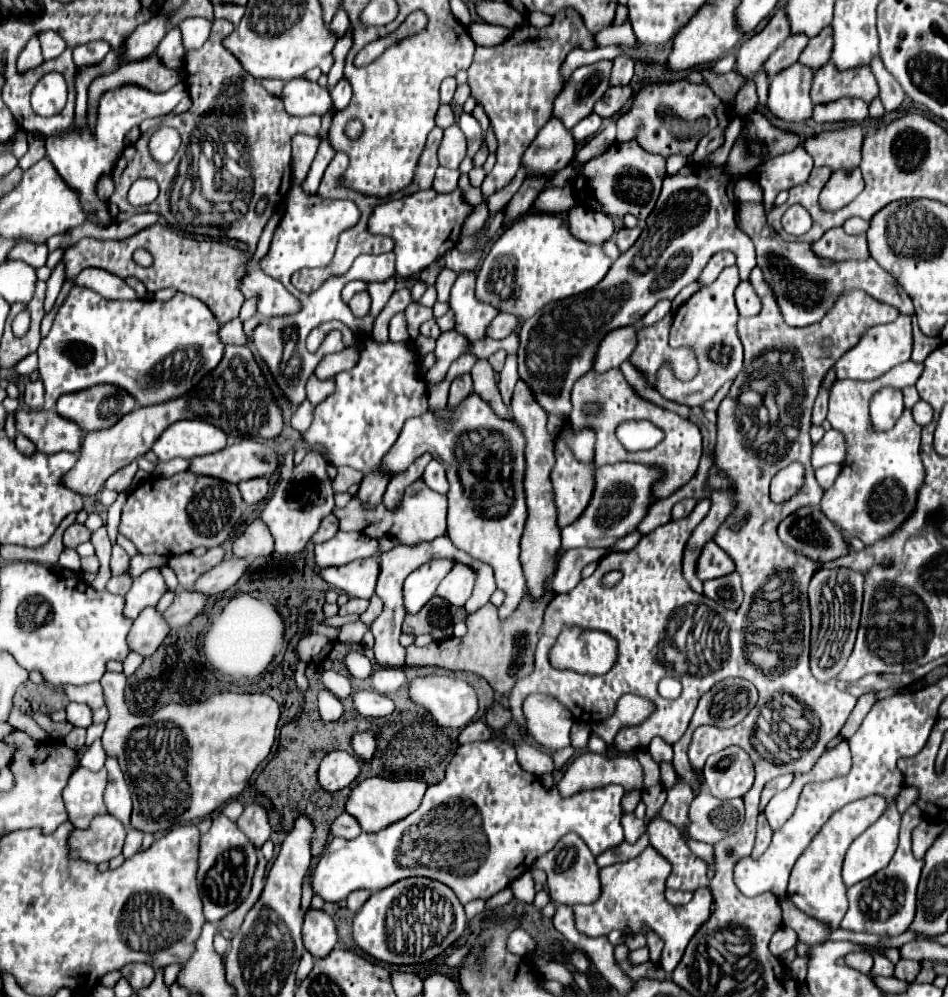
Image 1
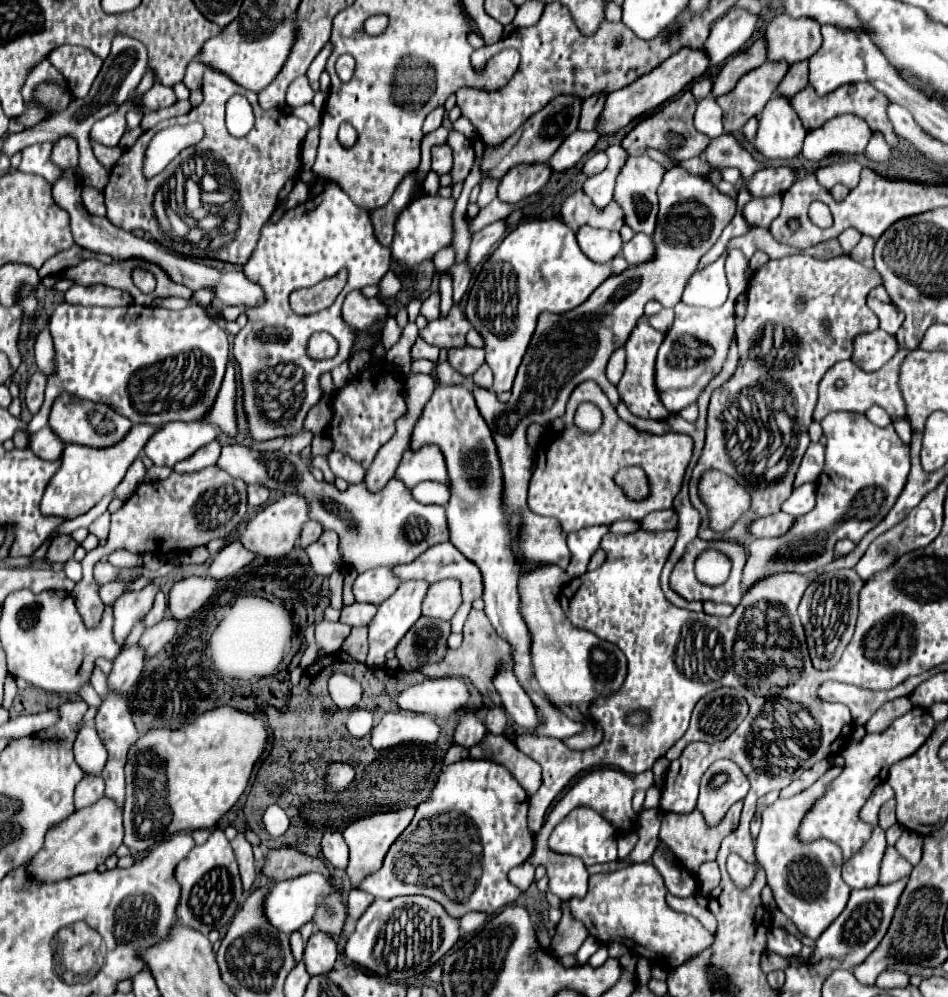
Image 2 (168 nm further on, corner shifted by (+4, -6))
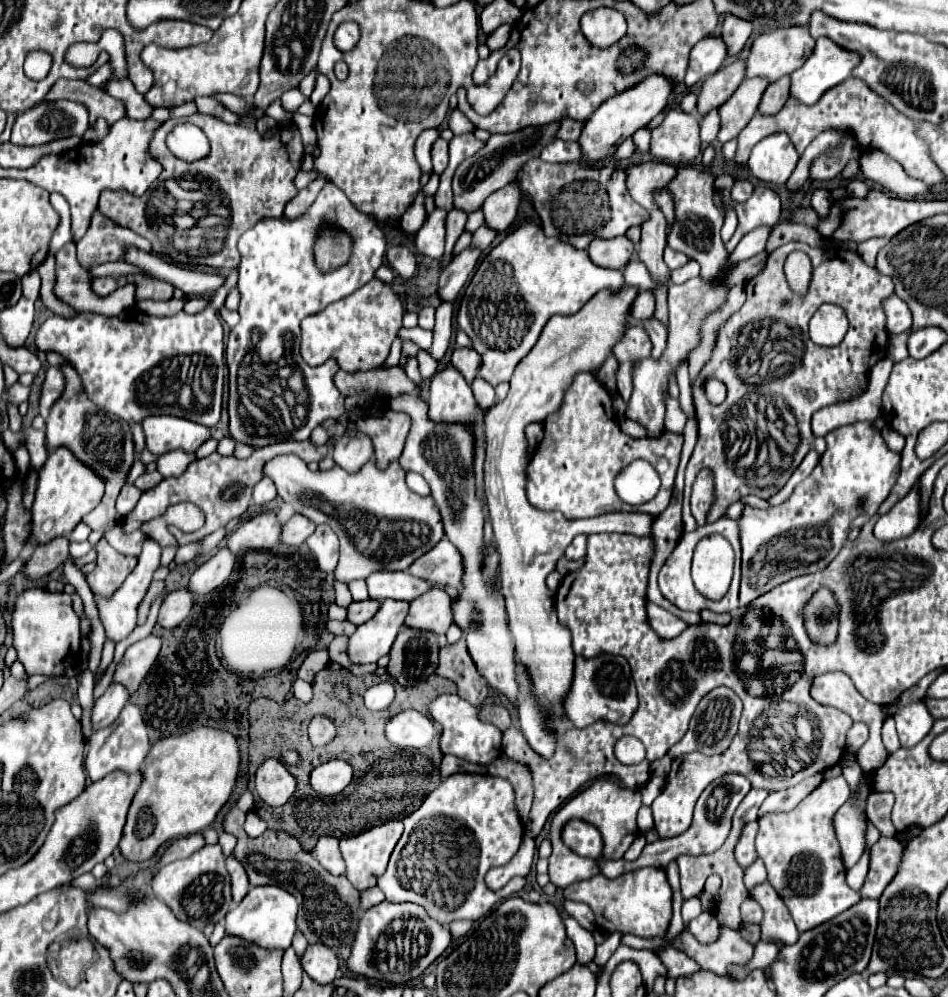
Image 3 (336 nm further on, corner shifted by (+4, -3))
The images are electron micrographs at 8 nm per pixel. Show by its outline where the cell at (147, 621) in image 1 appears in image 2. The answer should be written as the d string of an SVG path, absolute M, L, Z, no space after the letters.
M132 644L132 646L124 646L122 652L116 656L114 660L114 668L108 676L108 684L110 690L120 690L120 692L128 692L128 688L138 680L144 664L146 664L146 654L142 652L140 644Z

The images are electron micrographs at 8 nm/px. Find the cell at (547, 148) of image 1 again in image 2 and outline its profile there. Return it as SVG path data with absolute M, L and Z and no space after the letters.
M520 164L518 168L510 168L510 172L502 178L500 186L498 186L498 198L504 202L518 202L534 192L540 192L544 188L544 184L550 180L552 170L550 164Z

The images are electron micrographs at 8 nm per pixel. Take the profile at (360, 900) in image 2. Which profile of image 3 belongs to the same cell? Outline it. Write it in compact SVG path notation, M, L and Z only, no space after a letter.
M370 887L370 889L366 889L366 891L362 893L362 903L360 903L360 907L362 907L362 911L366 911L366 909L370 909L370 907L382 903L382 901L384 901L384 893L382 893L378 887Z

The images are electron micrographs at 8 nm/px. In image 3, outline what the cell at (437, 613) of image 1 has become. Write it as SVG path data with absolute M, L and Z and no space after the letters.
M402 629L392 645L388 675L402 687L412 687L436 671L438 637L430 631Z

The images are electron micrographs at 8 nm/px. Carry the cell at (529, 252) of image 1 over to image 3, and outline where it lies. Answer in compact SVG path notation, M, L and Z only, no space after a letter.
M525 221L480 263L460 301L456 321L482 357L482 379L496 387L510 381L514 367L534 347L552 315L576 313L598 291L618 293L622 287L620 271L594 265L586 251L574 249L558 237L546 237L540 224Z

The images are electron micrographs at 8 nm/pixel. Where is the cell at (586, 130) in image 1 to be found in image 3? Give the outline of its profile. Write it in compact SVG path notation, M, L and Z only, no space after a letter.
M550 141L540 153L542 161L548 163L566 163L566 161L578 161L580 159L580 147L574 141Z

